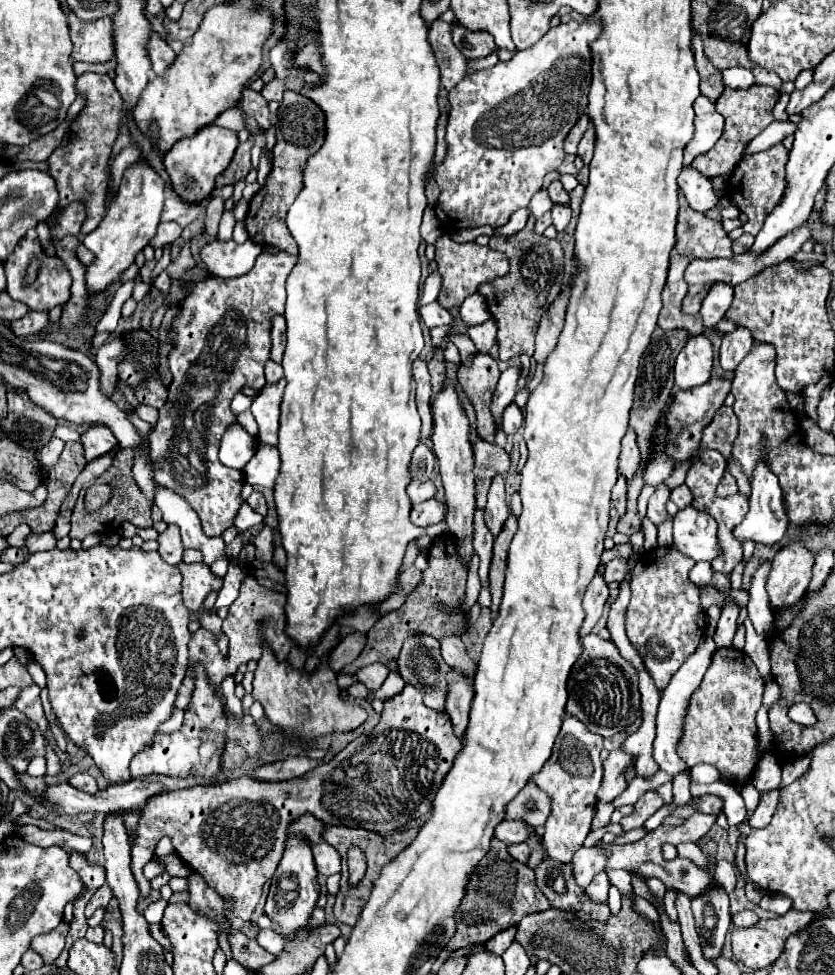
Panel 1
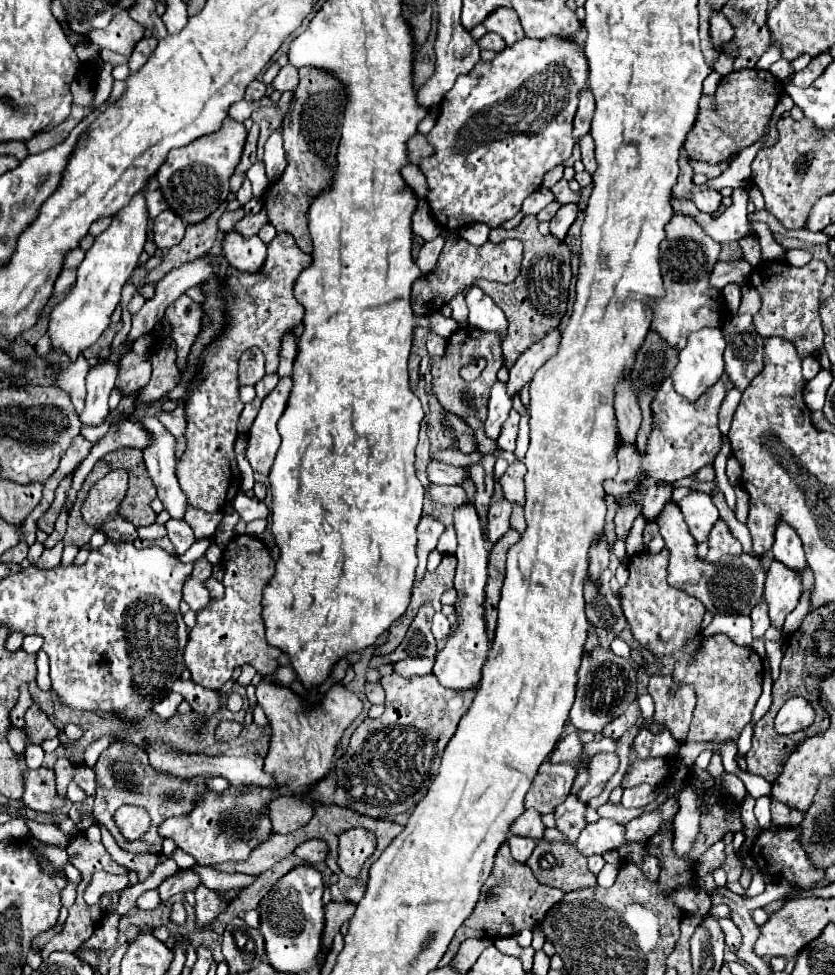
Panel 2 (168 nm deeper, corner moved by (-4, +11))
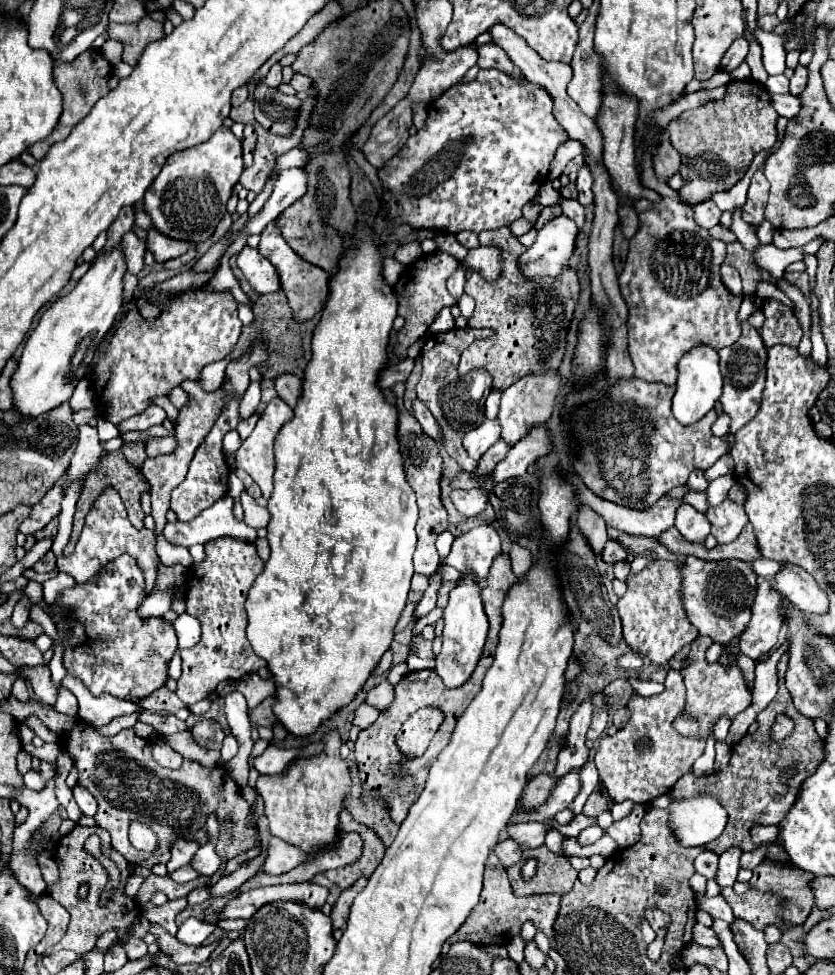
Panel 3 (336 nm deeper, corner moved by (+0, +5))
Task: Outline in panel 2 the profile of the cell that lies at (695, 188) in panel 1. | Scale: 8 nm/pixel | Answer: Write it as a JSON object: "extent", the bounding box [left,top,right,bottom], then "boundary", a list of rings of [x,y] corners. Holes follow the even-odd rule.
{"extent":[692,188,722,214],"boundary":[[[702,188],[700,192],[696,192],[696,194],[694,194],[694,198],[692,198],[692,200],[694,200],[694,204],[698,206],[698,210],[702,210],[702,212],[706,212],[706,214],[712,214],[712,212],[716,212],[716,210],[718,210],[722,196],[720,196],[720,192],[718,192],[718,190]]]}

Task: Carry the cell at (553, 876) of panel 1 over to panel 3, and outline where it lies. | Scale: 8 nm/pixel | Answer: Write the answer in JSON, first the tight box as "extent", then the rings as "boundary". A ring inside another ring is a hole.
{"extent":[508,846,578,896],"boundary":[[[546,846],[532,850],[530,856],[524,856],[518,864],[510,866],[508,880],[516,896],[530,896],[530,894],[566,894],[570,886],[576,882],[578,872],[568,866],[564,856],[552,854]],[[528,860],[536,862],[536,872],[532,878],[524,878],[522,868]]]}

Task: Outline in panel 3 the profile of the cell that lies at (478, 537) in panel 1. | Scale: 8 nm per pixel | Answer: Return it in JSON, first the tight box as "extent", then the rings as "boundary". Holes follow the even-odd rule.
{"extent":[416,328,492,472],"boundary":[[[454,328],[444,334],[432,334],[424,348],[422,348],[422,376],[416,386],[418,398],[424,402],[424,406],[432,412],[436,418],[440,430],[442,430],[442,446],[444,450],[466,470],[472,472],[478,462],[474,462],[464,446],[462,438],[466,432],[470,432],[474,426],[480,426],[484,422],[484,402],[492,388],[492,378],[486,370],[472,372],[470,376],[458,374],[458,360],[464,348],[468,348],[476,338],[490,336],[490,330],[474,330],[474,328]]]}

